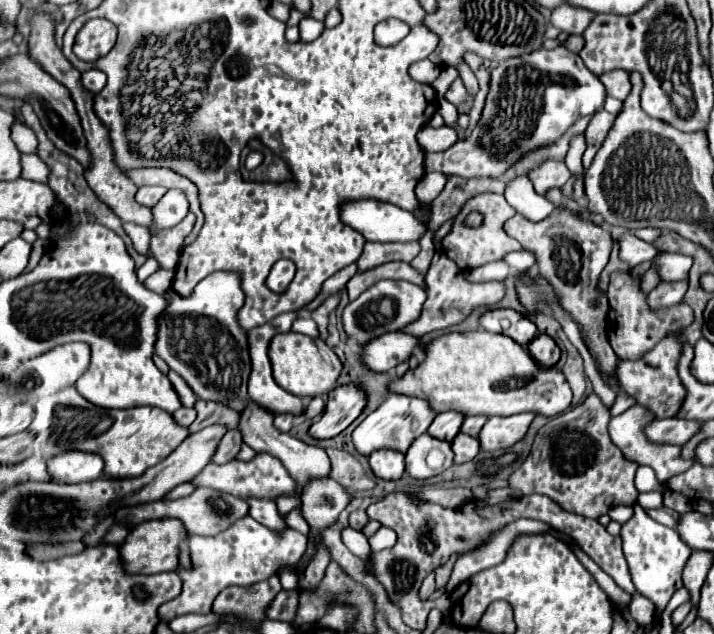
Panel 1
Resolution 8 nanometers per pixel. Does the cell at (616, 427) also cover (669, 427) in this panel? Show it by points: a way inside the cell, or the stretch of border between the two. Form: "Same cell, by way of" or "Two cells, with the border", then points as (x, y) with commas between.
Two cells, with the border (655, 417), (644, 426), (643, 433), (645, 437), (652, 444), (681, 447)

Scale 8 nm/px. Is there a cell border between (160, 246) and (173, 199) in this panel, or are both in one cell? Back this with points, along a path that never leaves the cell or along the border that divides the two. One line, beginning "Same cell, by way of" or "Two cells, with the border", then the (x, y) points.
Two cells, with the border (151, 233), (169, 230), (170, 228), (177, 226), (189, 214), (189, 211)

